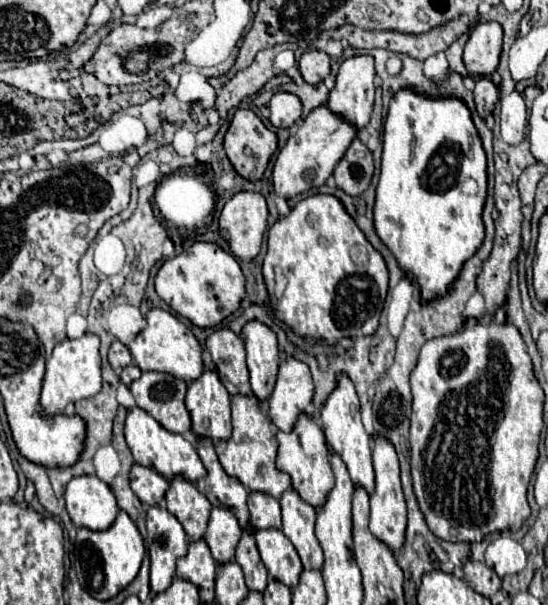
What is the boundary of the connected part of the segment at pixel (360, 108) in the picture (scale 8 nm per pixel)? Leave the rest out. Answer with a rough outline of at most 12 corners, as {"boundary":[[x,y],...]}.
{"boundary":[[374,59],[342,61],[328,107],[362,129],[374,105]]}

